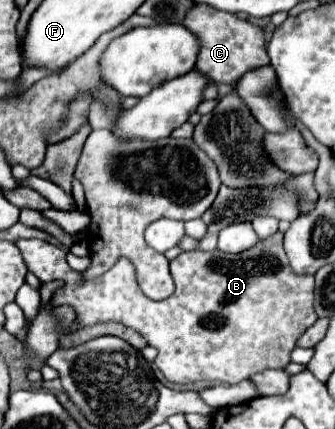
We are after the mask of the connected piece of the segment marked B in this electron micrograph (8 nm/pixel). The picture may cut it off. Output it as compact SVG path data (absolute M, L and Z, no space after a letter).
M277 231L275 235L271 235L271 237L263 239L263 241L259 241L253 249L247 249L247 251L237 253L237 255L219 253L219 249L215 249L215 251L183 251L177 259L170 261L170 273L174 280L175 291L171 297L167 297L167 299L163 299L163 301L153 301L153 299L149 299L149 297L143 295L143 291L139 289L139 285L137 285L137 281L135 281L133 265L131 265L127 259L121 259L113 269L109 269L107 273L103 273L103 275L99 275L99 277L95 277L95 279L85 279L79 271L75 271L75 269L71 269L71 267L67 265L65 253L63 253L59 247L51 245L51 243L45 243L45 241L39 241L39 239L19 239L19 241L17 241L17 247L19 247L21 253L23 253L23 259L25 259L25 263L27 263L27 269L29 269L31 273L35 273L35 275L39 277L41 283L51 283L51 281L63 279L63 287L57 289L57 291L53 293L51 305L53 305L53 307L69 305L69 307L75 309L77 321L79 321L79 325L77 325L75 331L79 331L79 329L83 329L83 327L97 325L97 323L107 323L107 321L117 321L117 323L123 323L123 325L135 329L137 333L141 333L141 337L145 337L145 341L147 341L151 347L155 347L155 349L159 351L157 357L155 357L155 365L161 369L161 373L163 373L171 383L189 383L189 381L203 381L203 379L209 379L209 381L221 381L221 383L235 385L235 383L239 383L239 381L243 381L243 379L247 379L247 377L253 377L255 373L261 373L261 371L265 371L265 369L283 369L283 367L287 367L287 365L291 363L289 355L291 355L291 351L295 349L297 339L317 321L317 315L315 315L315 309L313 309L313 277L311 277L311 275L297 275L297 273L291 269L291 265L289 265L289 261L287 261L287 255L285 255L285 251L283 251L283 233L279 233L279 231Z

